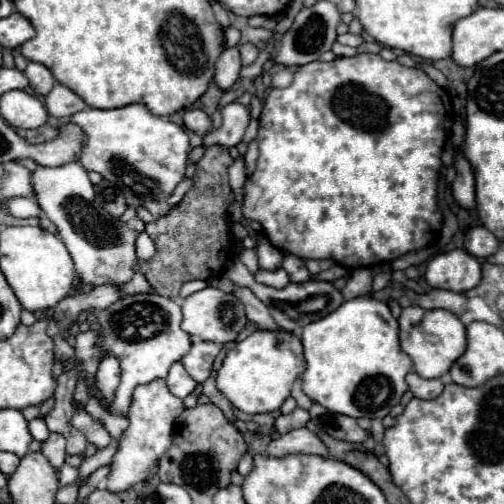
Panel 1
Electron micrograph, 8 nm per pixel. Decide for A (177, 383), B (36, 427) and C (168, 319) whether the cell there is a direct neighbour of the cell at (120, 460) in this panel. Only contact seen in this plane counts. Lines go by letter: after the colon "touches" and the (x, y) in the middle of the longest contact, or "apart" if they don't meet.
A: touches (170, 390)
B: apart
C: touches (136, 387)

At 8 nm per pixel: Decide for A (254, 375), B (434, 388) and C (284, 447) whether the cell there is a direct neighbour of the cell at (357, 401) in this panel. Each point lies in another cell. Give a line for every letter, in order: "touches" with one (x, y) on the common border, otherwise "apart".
A: touches (303, 353)
B: touches (406, 381)
C: apart

